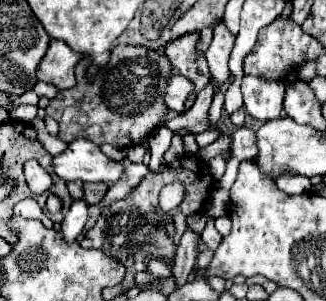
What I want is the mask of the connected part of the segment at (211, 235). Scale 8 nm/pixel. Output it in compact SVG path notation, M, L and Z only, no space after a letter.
M208 218L201 236L207 245L207 249L213 251L217 249L223 239L222 235L215 229L214 219L211 218Z

